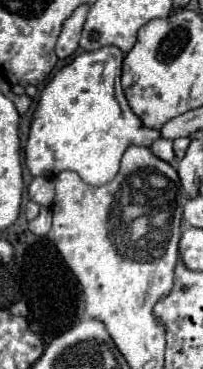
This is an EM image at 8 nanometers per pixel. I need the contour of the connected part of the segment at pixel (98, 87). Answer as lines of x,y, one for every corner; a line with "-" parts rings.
101,47
93,53
83,51
45,85
41,93
41,101
33,115
29,141
25,149
27,167
31,175
35,177
43,175
55,179
57,173
61,171
75,171
85,183
93,187
101,187
117,175
121,155
125,153
127,147
131,145
149,147
153,141
161,139
161,133
155,129
147,129
129,107
120,83
121,63
123,63
123,53
117,47

